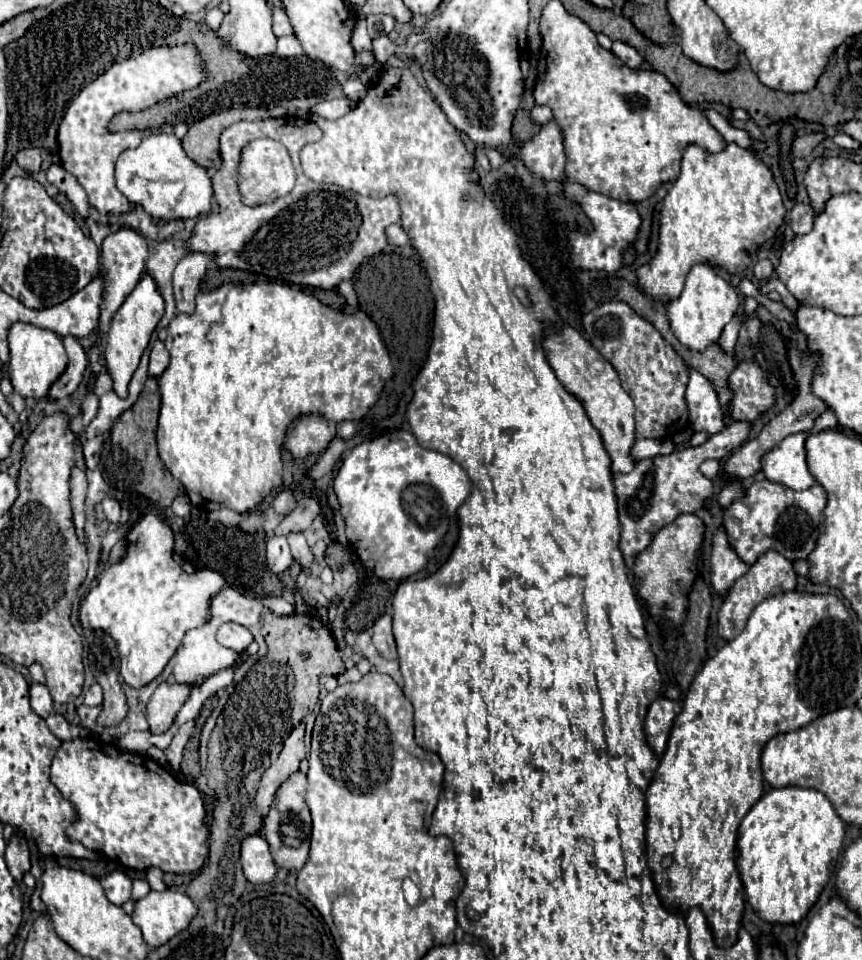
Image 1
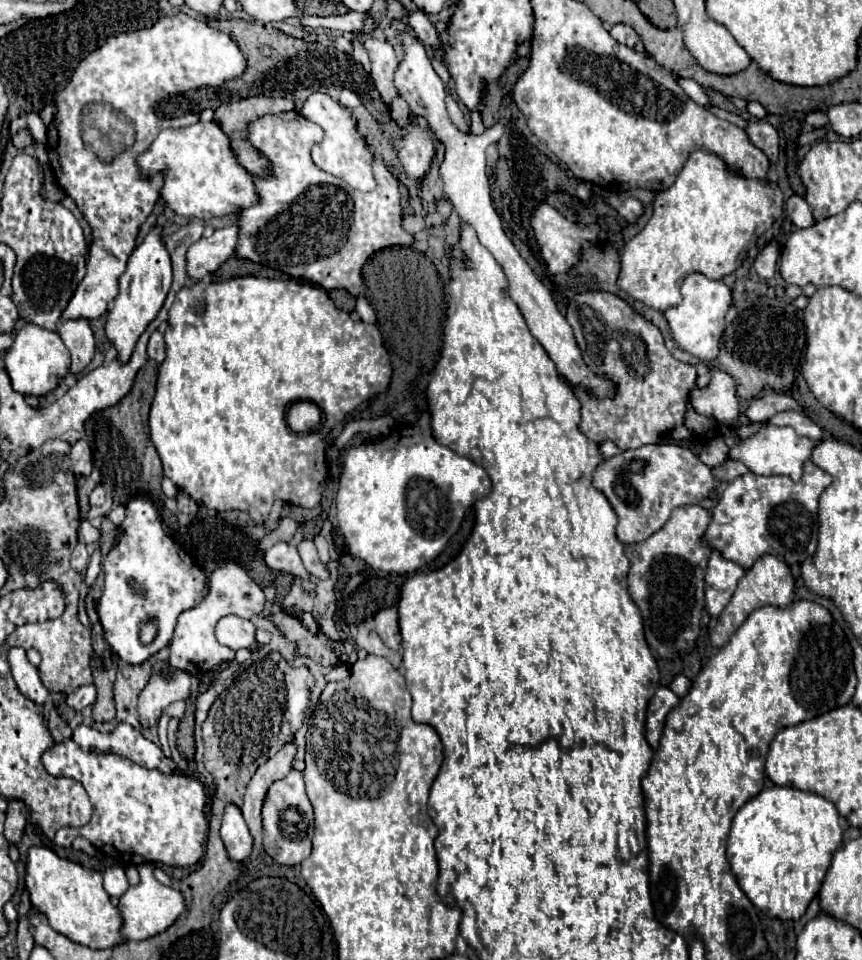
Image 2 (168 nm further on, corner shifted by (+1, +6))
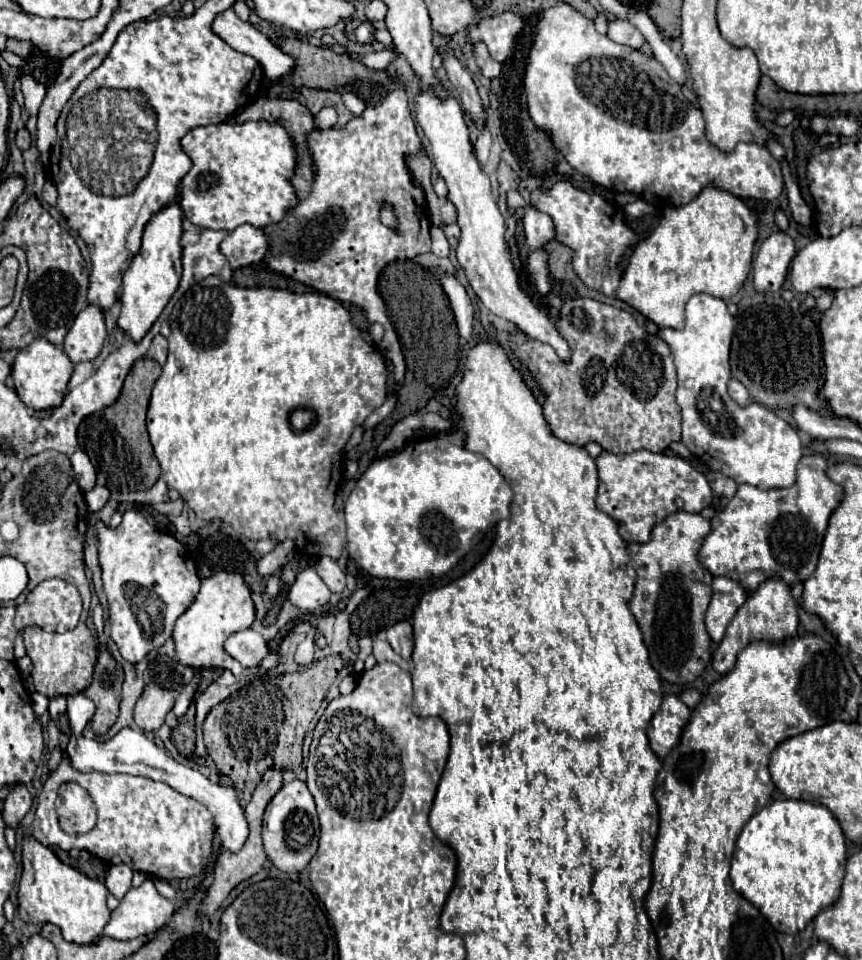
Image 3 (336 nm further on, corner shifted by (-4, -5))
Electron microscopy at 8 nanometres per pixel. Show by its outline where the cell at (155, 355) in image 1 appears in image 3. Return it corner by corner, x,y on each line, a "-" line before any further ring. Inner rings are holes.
157,334
157,336
153,338
147,356
153,358
153,360
157,360
159,364
165,364
165,360
167,360
167,340
165,340
161,334

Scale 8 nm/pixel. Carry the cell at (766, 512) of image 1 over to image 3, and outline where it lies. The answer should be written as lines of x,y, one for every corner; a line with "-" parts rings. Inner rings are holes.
819,454
803,456
803,472
789,488
759,490
741,484
725,510
711,518
711,534
703,540
699,562
713,576
729,576
747,592
753,592
761,582
777,576
787,584
797,584
809,578
817,566
823,534
831,512
843,498
843,488
827,478
827,460

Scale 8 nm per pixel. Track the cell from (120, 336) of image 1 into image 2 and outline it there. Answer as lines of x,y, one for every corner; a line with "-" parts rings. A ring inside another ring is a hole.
154,225
144,237
144,241
130,255
126,271
118,279
118,295
108,311
106,335
118,349
118,357
124,357
124,361
128,361
128,357
132,355
132,345
136,345
136,337
140,337
148,323
158,315
172,285
172,261
160,231
162,227

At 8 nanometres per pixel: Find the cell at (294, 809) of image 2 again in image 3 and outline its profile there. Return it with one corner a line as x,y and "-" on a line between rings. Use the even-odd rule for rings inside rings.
293,780
273,796
273,800
265,810
263,818
265,852
281,872
301,872
317,852
317,842
319,842
319,818
313,796
307,790
305,782

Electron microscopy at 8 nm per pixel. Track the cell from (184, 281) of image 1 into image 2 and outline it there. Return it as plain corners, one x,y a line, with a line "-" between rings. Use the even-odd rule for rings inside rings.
238,225
220,227
214,235
200,239
188,249
188,275
192,281
202,279
206,273
216,271
236,251

